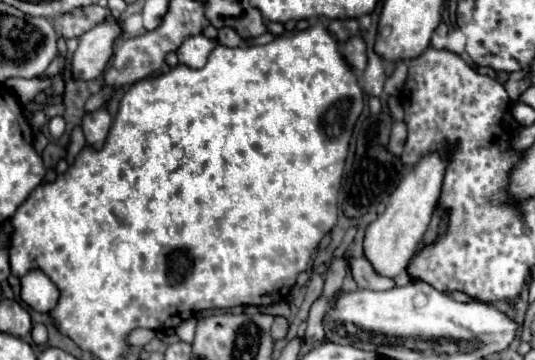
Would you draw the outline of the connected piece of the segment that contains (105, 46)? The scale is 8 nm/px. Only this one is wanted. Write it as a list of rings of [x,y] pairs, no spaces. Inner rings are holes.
[[[106,20],[80,36],[80,44],[72,56],[72,78],[94,80],[102,74],[106,62],[112,56],[114,42],[120,38],[118,22]]]

